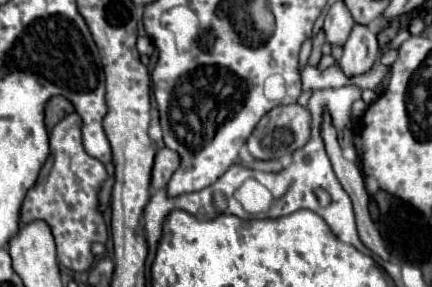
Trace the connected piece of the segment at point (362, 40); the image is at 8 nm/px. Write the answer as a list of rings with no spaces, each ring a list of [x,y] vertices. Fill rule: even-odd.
[[[359,23],[351,29],[347,43],[343,45],[343,55],[339,59],[339,67],[345,75],[359,75],[371,69],[379,55],[377,35]]]

